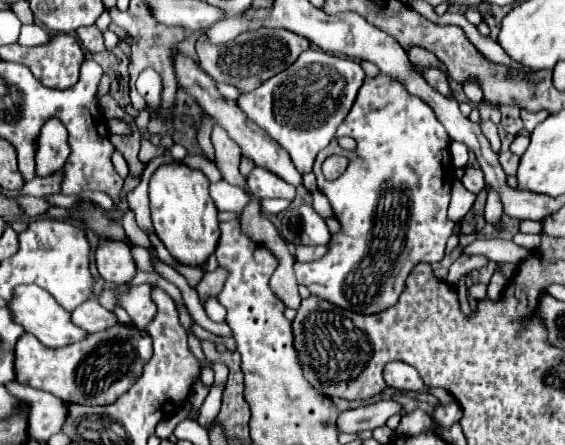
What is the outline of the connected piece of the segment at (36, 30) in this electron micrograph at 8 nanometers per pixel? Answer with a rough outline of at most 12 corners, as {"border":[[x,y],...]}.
{"border":[[23,25],[19,44],[43,45],[49,31],[41,25]]}

